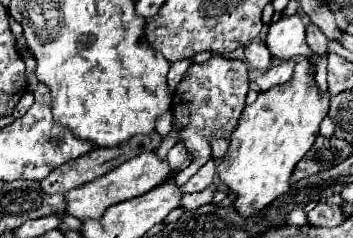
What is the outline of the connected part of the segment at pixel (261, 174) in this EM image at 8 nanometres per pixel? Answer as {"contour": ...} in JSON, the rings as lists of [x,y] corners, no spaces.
{"contour":[[[302,59],[296,63],[294,75],[288,83],[262,91],[252,105],[244,107],[238,127],[230,137],[230,147],[218,165],[218,175],[222,183],[238,195],[234,207],[244,213],[244,217],[252,217],[256,209],[270,205],[290,189],[288,179],[292,169],[314,145],[320,123],[330,107],[330,93],[320,93],[310,69],[312,63]]]}

